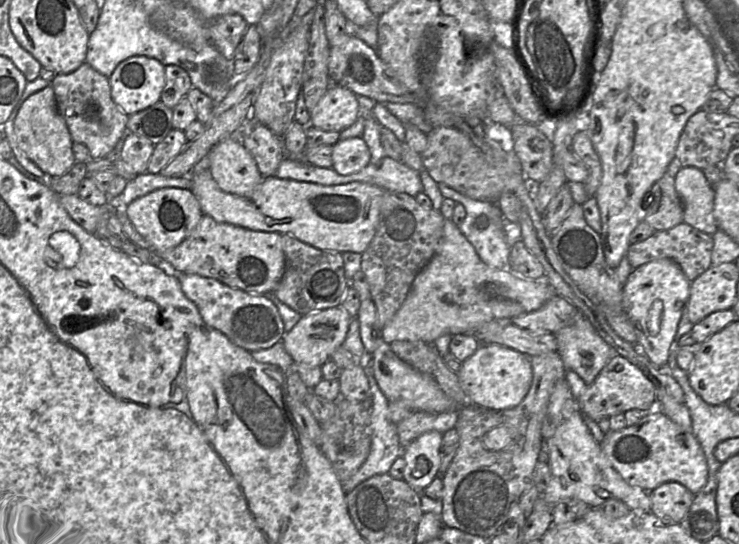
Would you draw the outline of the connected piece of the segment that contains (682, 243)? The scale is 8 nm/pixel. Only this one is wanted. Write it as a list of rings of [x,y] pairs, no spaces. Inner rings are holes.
[[[682,222],[668,230],[655,231],[642,242],[631,244],[626,256],[633,268],[654,260],[670,258],[679,264],[686,277],[692,282],[711,267],[712,249],[711,235]]]

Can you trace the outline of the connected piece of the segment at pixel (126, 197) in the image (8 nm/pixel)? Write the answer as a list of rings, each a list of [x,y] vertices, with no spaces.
[[[145,172],[127,181],[123,192],[114,198],[107,198],[107,202],[111,207],[117,208],[120,205],[128,205],[133,200],[164,187],[192,190],[191,175],[166,177],[160,173]]]

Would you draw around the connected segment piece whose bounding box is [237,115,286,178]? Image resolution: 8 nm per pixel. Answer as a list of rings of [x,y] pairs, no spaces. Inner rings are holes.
[[[252,115],[244,120],[237,132],[241,134],[242,144],[255,159],[263,178],[275,176],[286,156],[281,138]]]

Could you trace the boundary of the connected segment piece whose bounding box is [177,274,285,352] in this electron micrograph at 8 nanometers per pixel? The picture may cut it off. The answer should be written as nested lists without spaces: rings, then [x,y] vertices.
[[[178,274],[177,276],[184,295],[196,306],[203,321],[224,334],[236,346],[252,352],[267,349],[282,340],[285,334],[283,321],[276,306],[265,296],[231,288],[214,278],[197,274]]]

